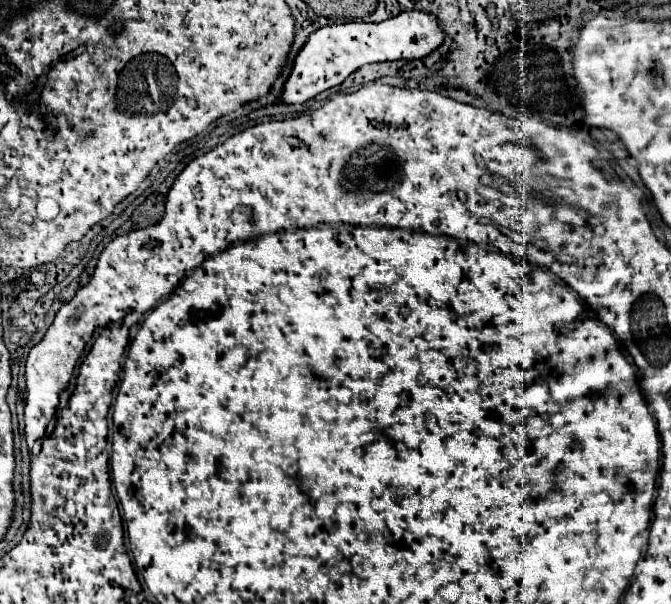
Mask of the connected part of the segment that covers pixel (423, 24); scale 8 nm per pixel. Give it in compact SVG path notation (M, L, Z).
M404 11L382 23L336 23L326 25L310 35L294 61L294 69L284 85L282 103L306 103L318 93L340 85L350 73L368 63L422 59L444 43L446 33L440 21L428 11Z

